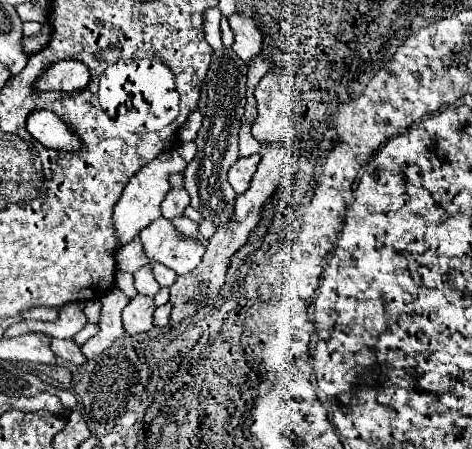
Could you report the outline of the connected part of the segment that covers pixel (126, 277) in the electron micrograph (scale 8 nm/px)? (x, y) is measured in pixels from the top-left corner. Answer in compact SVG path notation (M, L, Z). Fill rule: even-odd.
M117 270L117 278L115 278L115 284L121 292L125 292L127 298L133 298L137 294L135 290L135 284L133 284L133 274L125 272L125 270Z

